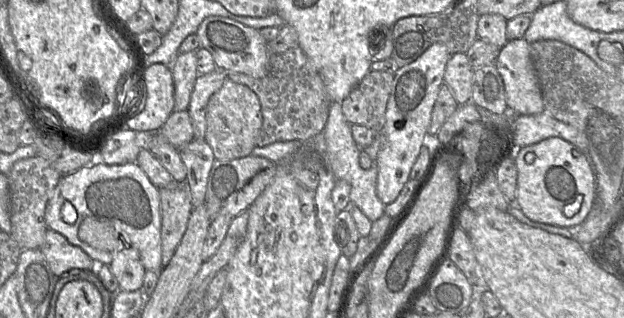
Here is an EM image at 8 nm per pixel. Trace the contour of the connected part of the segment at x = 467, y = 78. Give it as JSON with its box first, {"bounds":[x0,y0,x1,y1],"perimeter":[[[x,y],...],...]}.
{"bounds":[443,53,474,105],"perimeter":[[[465,53],[452,54],[447,61],[443,82],[450,88],[458,105],[471,102],[474,70]]]}

